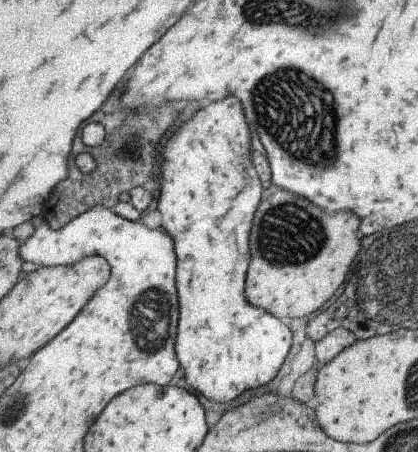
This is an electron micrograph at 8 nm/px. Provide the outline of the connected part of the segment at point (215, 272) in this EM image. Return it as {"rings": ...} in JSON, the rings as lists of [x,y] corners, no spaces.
{"rings":[[[226,98],[224,102],[205,103],[192,116],[192,120],[186,126],[182,126],[182,130],[178,130],[178,134],[174,134],[170,138],[168,148],[164,146],[164,158],[166,158],[166,174],[162,174],[160,182],[164,180],[166,190],[160,188],[157,206],[162,216],[161,226],[168,230],[168,234],[178,242],[178,290],[180,290],[180,302],[182,302],[182,318],[179,320],[180,332],[178,332],[175,347],[178,362],[180,362],[180,368],[184,372],[186,382],[194,390],[198,390],[198,393],[202,394],[204,398],[217,404],[230,402],[246,390],[268,384],[278,374],[280,366],[284,364],[284,360],[292,348],[292,330],[288,328],[287,322],[272,316],[270,312],[266,312],[262,308],[252,306],[250,300],[246,298],[246,278],[248,278],[248,270],[250,270],[250,262],[252,262],[250,230],[252,230],[252,220],[254,220],[258,206],[266,200],[266,190],[262,190],[262,178],[258,176],[258,172],[254,170],[254,164],[252,164],[252,130],[250,130],[250,122],[246,120],[246,112],[244,112],[242,102],[238,98]]]}

